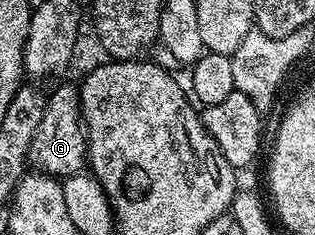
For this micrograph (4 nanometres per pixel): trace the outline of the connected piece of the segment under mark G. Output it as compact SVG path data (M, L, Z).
M61 84L52 93L48 93L45 102L45 117L39 122L39 130L35 130L35 138L31 142L28 163L36 171L46 176L68 178L78 175L86 167L89 141L85 139L85 126L81 114L81 93L78 85Z

